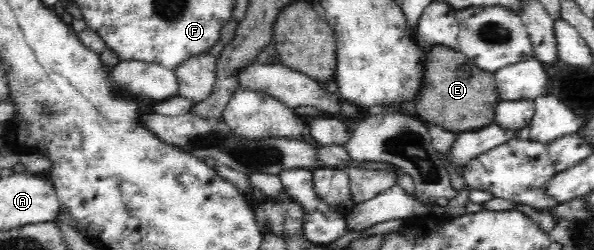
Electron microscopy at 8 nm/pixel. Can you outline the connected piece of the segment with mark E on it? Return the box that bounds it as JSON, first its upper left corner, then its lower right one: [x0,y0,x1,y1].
[415,45,499,136]

